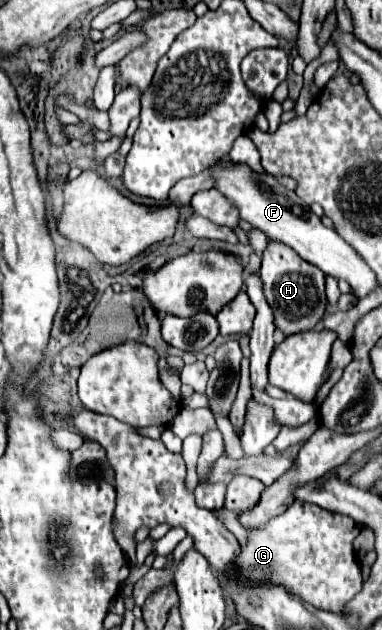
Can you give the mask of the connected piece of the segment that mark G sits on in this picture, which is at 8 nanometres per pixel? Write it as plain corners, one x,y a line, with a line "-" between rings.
295,500
283,514
265,526
249,530
247,542
235,556
235,572
223,580
225,592
233,594
245,586
285,586
289,594
325,612
339,612
363,586
359,560
355,562
353,540
361,524
349,516
333,514
309,502

